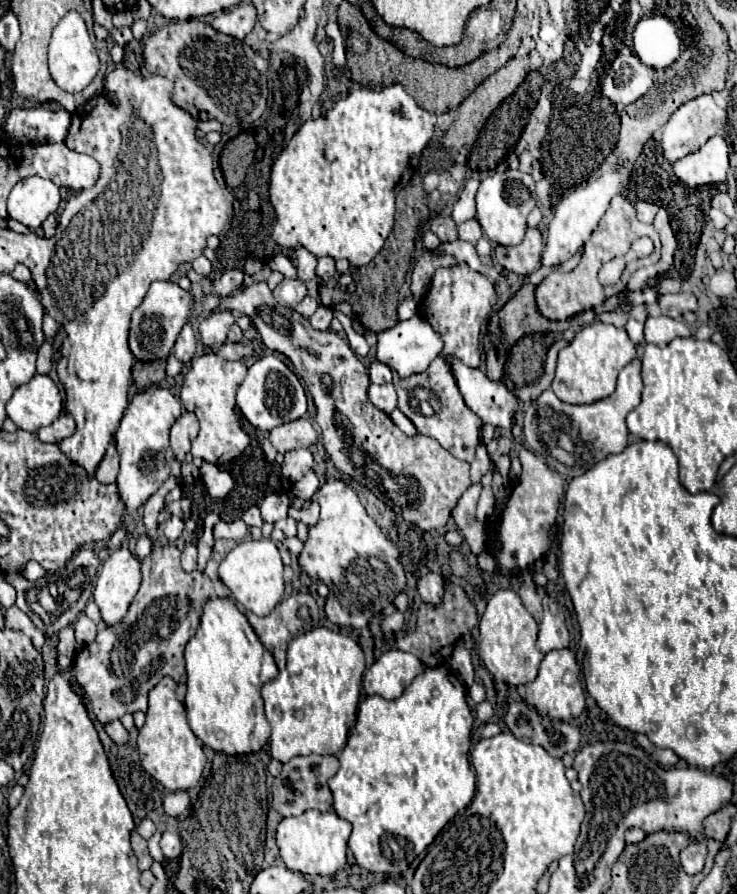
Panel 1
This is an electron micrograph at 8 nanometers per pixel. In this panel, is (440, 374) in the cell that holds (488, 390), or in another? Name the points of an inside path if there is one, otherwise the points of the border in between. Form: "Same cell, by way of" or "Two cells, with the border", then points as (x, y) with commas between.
Two cells, with the border (445, 356), (465, 404), (471, 409), (471, 412), (474, 412), (481, 419), (482, 425)

